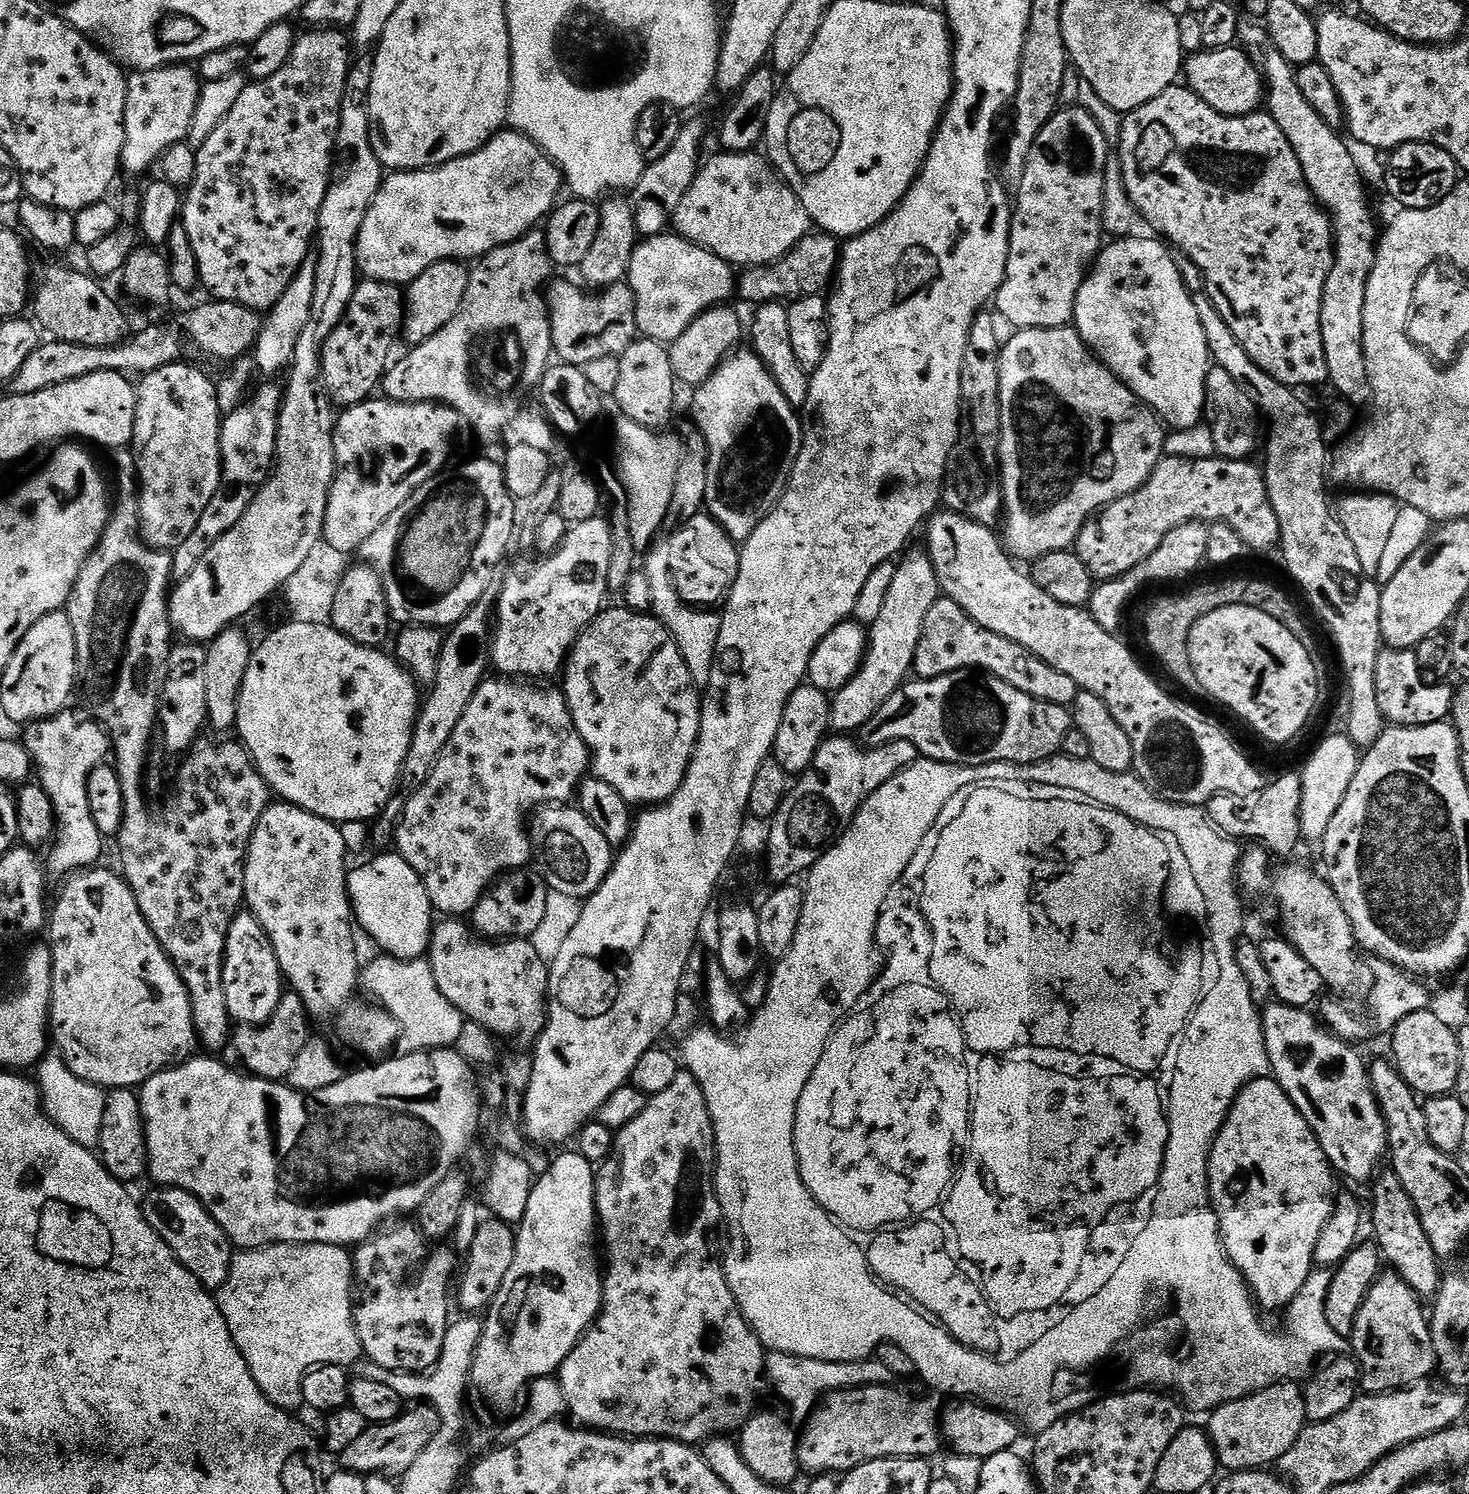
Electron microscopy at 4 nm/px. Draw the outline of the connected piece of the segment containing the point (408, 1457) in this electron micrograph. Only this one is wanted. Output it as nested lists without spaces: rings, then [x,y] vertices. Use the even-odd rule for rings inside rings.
[[[416,1407],[420,1408],[412,1408],[409,1412],[408,1409],[401,1411],[400,1417],[388,1424],[373,1424],[368,1427],[362,1438],[350,1442],[350,1446],[339,1453],[339,1467],[346,1472],[358,1472],[363,1477],[373,1474],[391,1474],[396,1478],[403,1476],[406,1470],[410,1470],[410,1466],[414,1466],[414,1462],[418,1462],[418,1454],[426,1450],[426,1446],[440,1429],[440,1416],[435,1408]]]

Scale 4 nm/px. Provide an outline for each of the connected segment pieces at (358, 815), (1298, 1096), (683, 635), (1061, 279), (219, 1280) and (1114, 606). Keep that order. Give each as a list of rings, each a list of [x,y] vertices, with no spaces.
[[[296,621],[286,622],[281,628],[274,629],[261,644],[255,645],[252,661],[246,670],[246,678],[242,682],[235,731],[240,732],[239,739],[248,749],[257,770],[262,774],[269,789],[275,795],[276,792],[280,795],[277,797],[281,801],[295,804],[298,808],[304,808],[306,811],[322,817],[323,820],[333,821],[340,826],[356,824],[359,820],[375,821],[387,809],[389,802],[397,795],[396,784],[398,788],[404,775],[406,754],[410,750],[412,732],[416,727],[416,719],[420,715],[422,707],[422,692],[415,677],[399,660],[393,658],[389,653],[388,656],[380,648],[367,648],[346,638],[337,628],[332,627],[331,623],[311,625]]]
[[[1273,1002],[1263,1009],[1262,1019],[1264,1022],[1264,1041],[1266,1042],[1266,1054],[1268,1055],[1268,1067],[1271,1075],[1282,1086],[1282,1090],[1290,1098],[1290,1102],[1294,1102],[1294,1106],[1302,1114],[1302,1118],[1306,1118],[1306,1122],[1314,1130],[1314,1134],[1318,1138],[1318,1142],[1322,1146],[1322,1150],[1326,1154],[1326,1158],[1332,1163],[1333,1169],[1341,1177],[1349,1176],[1352,1180],[1368,1180],[1381,1171],[1382,1165],[1385,1163],[1386,1157],[1389,1155],[1390,1149],[1388,1146],[1388,1131],[1386,1130],[1386,1122],[1384,1121],[1384,1112],[1380,1109],[1379,1102],[1376,1101],[1376,1095],[1372,1089],[1372,1080],[1368,1077],[1369,1065],[1364,1064],[1364,1060],[1355,1052],[1353,1045],[1347,1040],[1342,1040],[1335,1036],[1334,1033],[1328,1031],[1319,1019],[1312,1017],[1313,1013],[1307,1008],[1291,1008],[1279,1002]]]
[[[660,551],[652,553],[646,560],[644,571],[650,580],[650,590],[653,591],[651,613],[660,620],[682,650],[683,660],[690,670],[692,681],[697,689],[707,689],[712,673],[713,660],[716,657],[718,634],[720,633],[720,616],[710,610],[693,607],[679,596],[670,574],[666,556]]]
[[[1079,106],[1061,107],[1050,122],[1042,126],[1025,162],[1025,170],[1018,176],[1020,189],[1014,192],[1006,274],[994,297],[999,319],[1013,324],[1013,329],[1066,328],[1073,323],[1078,290],[1084,284],[1090,265],[1102,251],[1104,175],[1109,155],[1110,147],[1098,122]]]
[[[157,1187],[155,1191],[142,1200],[146,1222],[154,1226],[154,1230],[163,1238],[166,1246],[170,1246],[178,1262],[182,1262],[182,1266],[186,1266],[186,1270],[190,1270],[190,1274],[194,1274],[194,1278],[198,1278],[204,1288],[219,1290],[226,1278],[230,1278],[234,1255],[232,1241],[228,1239],[222,1226],[214,1222],[203,1202],[194,1198],[194,1194],[177,1188]]]
[[[1203,522],[1178,526],[1174,530],[1170,530],[1170,534],[1166,534],[1162,546],[1158,546],[1158,550],[1154,550],[1154,554],[1150,554],[1150,558],[1146,558],[1146,562],[1134,566],[1134,570],[1130,570],[1118,578],[1097,583],[1093,587],[1092,598],[1086,605],[1087,611],[1092,613],[1094,622],[1098,622],[1098,626],[1102,626],[1102,630],[1113,634],[1119,633],[1121,631],[1120,623],[1124,620],[1124,607],[1147,584],[1156,584],[1159,580],[1180,580],[1183,576],[1198,571],[1200,563],[1203,565],[1206,560],[1208,530],[1209,525]]]

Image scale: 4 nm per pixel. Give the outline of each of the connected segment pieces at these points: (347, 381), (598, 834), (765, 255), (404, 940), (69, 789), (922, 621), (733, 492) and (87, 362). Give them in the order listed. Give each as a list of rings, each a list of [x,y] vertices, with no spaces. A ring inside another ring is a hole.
[[[367,278],[361,279],[359,283],[356,285],[356,289],[354,290],[354,298],[350,298],[350,306],[346,310],[346,314],[342,318],[342,322],[337,328],[334,330],[334,334],[330,334],[330,338],[326,342],[326,346],[324,347],[324,353],[322,356],[322,366],[324,370],[324,385],[326,386],[326,390],[328,391],[328,395],[331,396],[333,404],[337,406],[351,406],[353,404],[360,404],[364,400],[369,399],[373,395],[372,392],[381,387],[382,381],[384,379],[385,372],[388,371],[390,367],[390,359],[388,360],[388,355],[392,352],[392,347],[396,344],[396,336],[398,340],[398,333],[401,331],[403,322],[404,322],[404,298],[406,292],[401,285],[398,284],[384,284],[380,280],[370,280]]]
[[[541,807],[539,811],[535,813],[534,819],[531,821],[530,835],[532,838],[532,847],[538,860],[540,856],[540,865],[538,865],[539,871],[542,873],[544,881],[548,883],[549,889],[551,889],[553,893],[561,892],[564,896],[587,898],[596,893],[602,886],[602,882],[606,882],[606,878],[610,874],[614,863],[613,841],[609,840],[606,834],[602,834],[602,830],[598,830],[598,826],[594,826],[594,822],[590,822],[590,818],[586,818],[586,814],[582,814],[579,807]]]
[[[725,151],[721,155],[713,160],[705,159],[690,190],[686,190],[674,217],[675,235],[710,250],[733,266],[744,264],[745,269],[751,269],[757,265],[773,265],[810,232],[813,222],[792,187],[784,183],[780,173],[763,155],[756,156],[751,151]]]
[[[399,854],[392,856],[376,856],[369,864],[361,868],[353,867],[348,873],[348,899],[352,901],[352,911],[357,925],[364,927],[364,932],[377,944],[381,953],[400,960],[418,960],[427,953],[428,944],[432,941],[434,927],[434,909],[430,902],[430,894],[426,894],[426,886],[422,878],[403,860]]]
[[[65,710],[57,716],[37,720],[23,729],[22,743],[30,754],[35,779],[50,794],[54,806],[57,833],[47,849],[46,868],[53,877],[67,877],[101,863],[106,837],[94,826],[90,818],[88,779],[99,764],[110,756],[110,741],[102,725],[87,715],[79,716],[73,710]]]
[[[927,551],[910,552],[896,564],[886,603],[878,613],[878,618],[874,618],[867,629],[868,650],[864,653],[860,669],[854,678],[850,678],[850,682],[846,682],[846,686],[842,686],[831,697],[830,728],[833,733],[859,733],[860,727],[870,722],[874,714],[878,714],[886,698],[900,689],[913,671],[914,654],[918,654],[918,642],[922,642],[922,626],[926,626],[926,614],[930,614],[930,606],[934,606],[934,602],[942,599],[942,593],[938,574],[934,574],[934,566]]]
[[[737,350],[720,365],[704,384],[695,389],[691,423],[700,431],[708,447],[708,481],[704,508],[735,542],[743,542],[776,508],[784,487],[792,476],[804,441],[804,424],[797,409],[782,394],[767,366],[751,350]]]
[[[156,324],[153,328],[144,328],[140,333],[129,335],[124,343],[112,348],[102,346],[78,346],[65,340],[55,338],[41,343],[40,347],[26,358],[22,370],[12,379],[11,395],[38,394],[38,390],[46,390],[58,386],[62,382],[74,382],[74,378],[86,378],[86,374],[99,372],[122,372],[147,374],[167,364],[177,363],[181,359],[180,351],[184,348],[184,340],[172,328],[163,328]]]

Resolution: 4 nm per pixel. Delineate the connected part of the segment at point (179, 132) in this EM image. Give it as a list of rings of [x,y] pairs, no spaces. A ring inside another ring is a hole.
[[[169,64],[149,72],[136,70],[128,76],[124,149],[120,155],[125,173],[155,169],[169,148],[189,139],[201,89],[202,81],[197,69],[184,64]]]

